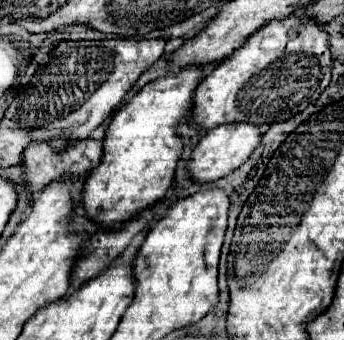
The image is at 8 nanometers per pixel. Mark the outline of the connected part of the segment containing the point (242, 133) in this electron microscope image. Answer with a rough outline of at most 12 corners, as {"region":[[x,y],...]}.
{"region":[[221,124],[193,150],[189,172],[211,182],[239,168],[261,124]]}

